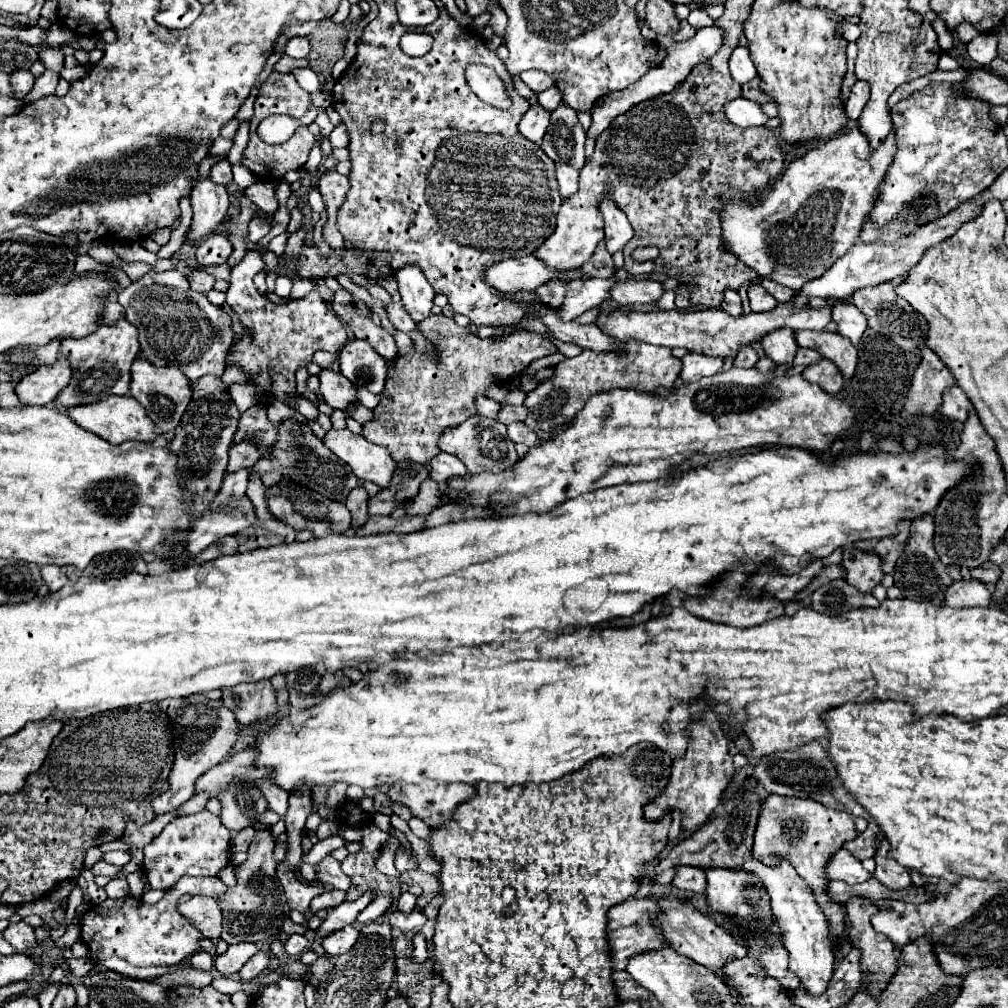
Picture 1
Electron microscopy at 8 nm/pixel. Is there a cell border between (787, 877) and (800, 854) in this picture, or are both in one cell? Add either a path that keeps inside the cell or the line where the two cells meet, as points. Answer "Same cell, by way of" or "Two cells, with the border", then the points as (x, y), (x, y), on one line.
Two cells, with the border (752, 857), (767, 866), (776, 864), (774, 855), (787, 859), (795, 868), (797, 874), (808, 884), (817, 904), (823, 909), (826, 916)

